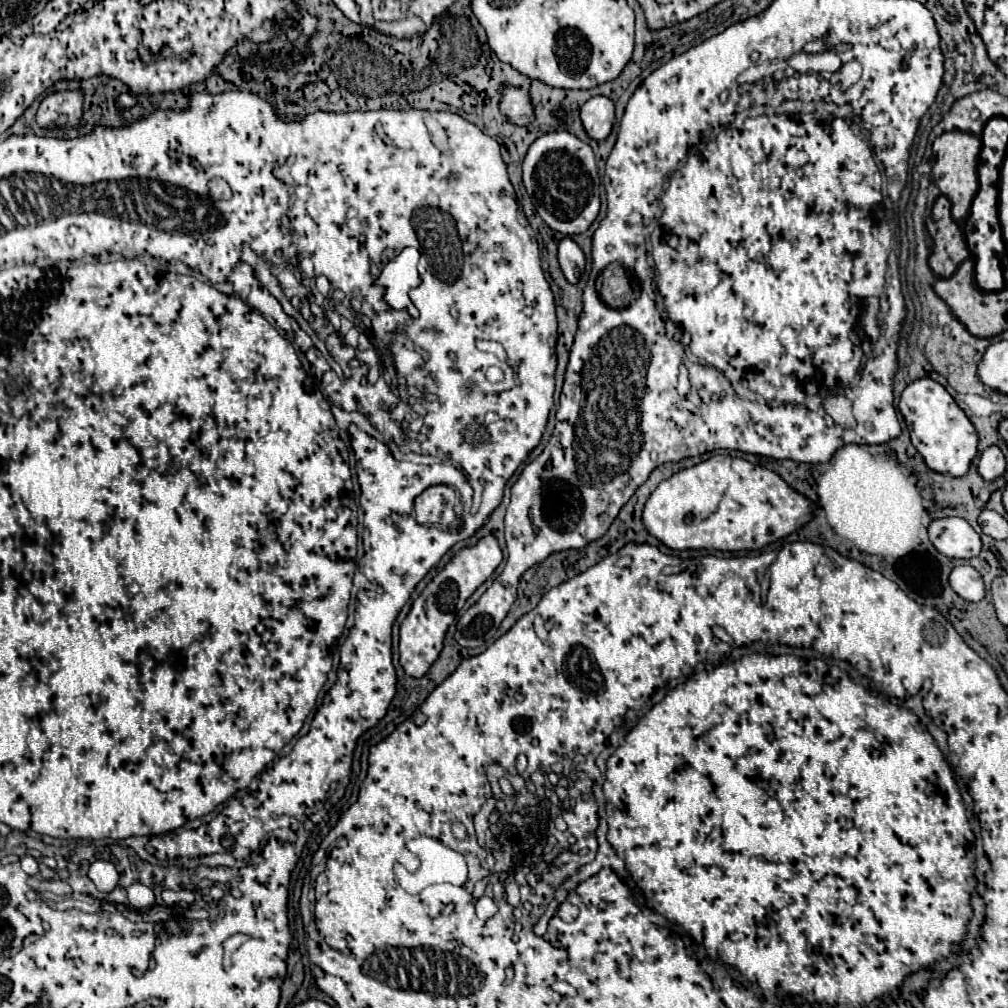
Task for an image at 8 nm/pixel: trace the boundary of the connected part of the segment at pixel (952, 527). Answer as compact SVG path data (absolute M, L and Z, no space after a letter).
M961 517L937 519L929 525L929 537L935 549L947 557L971 559L981 553L981 539Z

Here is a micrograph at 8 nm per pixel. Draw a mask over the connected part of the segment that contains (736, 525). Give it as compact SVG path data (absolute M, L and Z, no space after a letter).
M711 455L709 459L687 467L665 479L647 499L643 523L647 531L669 549L707 549L707 551L753 551L787 537L813 519L813 501L797 493L785 479L761 465L729 455Z

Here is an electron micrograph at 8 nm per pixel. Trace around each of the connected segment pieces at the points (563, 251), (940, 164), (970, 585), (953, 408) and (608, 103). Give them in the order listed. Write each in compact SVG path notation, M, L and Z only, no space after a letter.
M565 237L559 243L559 265L569 283L577 283L585 271L585 255L571 237Z
M949 131L939 135L933 141L933 151L937 151L937 159L933 165L933 181L941 189L941 193L953 203L951 215L955 221L965 221L969 217L969 209L973 203L973 197L979 189L979 177L977 177L977 157L981 151L981 139L971 133L961 131Z
M959 565L951 573L951 587L967 601L981 601L985 597L985 583L981 573L971 565Z
M931 377L913 381L901 393L899 409L911 431L911 441L915 449L923 455L929 469L949 473L953 477L961 477L969 471L971 461L977 455L979 437L965 411L957 405L957 401L949 395L949 391L941 383L933 381Z
M597 95L591 97L583 107L581 107L581 121L591 139L603 141L615 123L615 105L609 97Z

